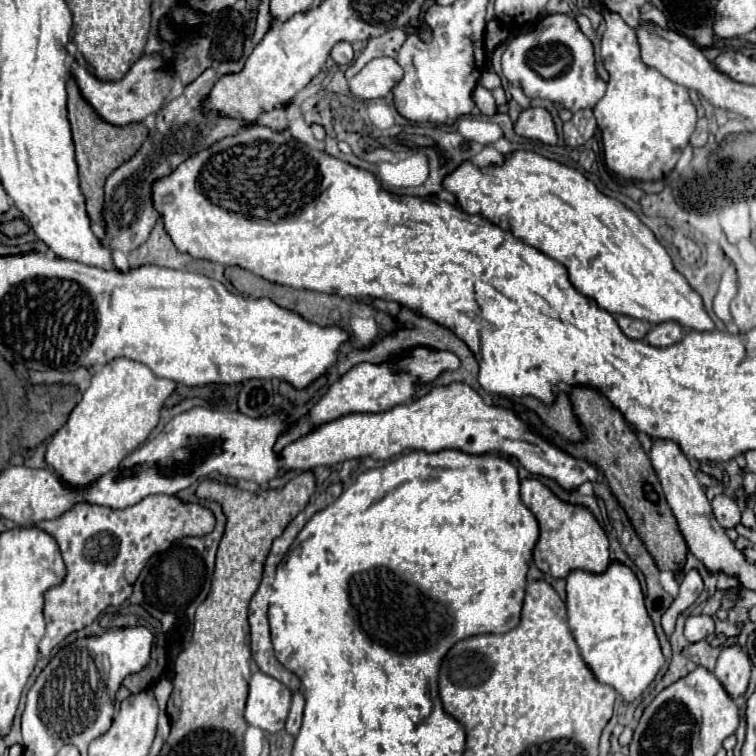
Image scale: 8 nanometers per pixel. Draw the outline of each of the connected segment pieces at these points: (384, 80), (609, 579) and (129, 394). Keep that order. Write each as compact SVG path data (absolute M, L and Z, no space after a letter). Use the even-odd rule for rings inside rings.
M374 58L350 80L350 92L362 100L384 98L392 92L402 74L404 72L394 58Z
M618 560L600 574L572 570L566 576L566 606L572 636L594 676L622 694L626 702L638 698L656 678L664 656L636 574Z
M116 358L100 368L84 392L82 400L70 412L66 424L50 438L44 460L60 480L70 488L88 488L104 472L110 472L120 460L140 446L158 424L164 400L174 392L176 384L158 378L140 362Z

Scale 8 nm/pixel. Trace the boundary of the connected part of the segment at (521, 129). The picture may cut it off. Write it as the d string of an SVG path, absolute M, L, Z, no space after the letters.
M546 108L522 110L516 124L514 124L514 132L518 136L540 140L544 144L556 144L556 140L558 140L554 120Z

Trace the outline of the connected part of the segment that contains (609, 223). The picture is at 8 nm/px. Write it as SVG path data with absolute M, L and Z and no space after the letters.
M516 150L516 152L512 152L512 154L508 154L508 156L504 158L504 164L498 164L498 166L494 164L494 166L478 168L478 166L472 164L470 160L462 162L452 174L448 174L448 176L444 178L444 190L448 190L450 194L456 196L456 202L458 202L458 206L460 206L464 212L484 216L484 218L490 220L492 224L500 226L502 230L510 230L510 232L512 232L516 238L520 238L522 242L534 246L536 250L540 250L540 252L544 252L546 256L554 258L556 262L564 264L566 270L568 270L568 274L570 274L570 282L574 284L574 288L576 288L580 294L584 294L586 298L592 298L602 310L606 310L606 312L610 312L610 314L616 314L616 312L618 312L618 314L626 314L626 316L632 316L632 318L638 318L638 320L646 320L646 322L650 322L650 324L660 324L660 322L674 320L674 322L680 322L682 326L692 328L692 330L714 330L714 322L712 322L710 316L706 314L706 310L704 310L704 306L702 306L702 298L690 288L690 284L686 282L686 278L684 278L680 272L676 272L676 268L672 266L672 260L670 260L668 252L666 252L664 246L654 238L652 230L650 230L648 226L644 226L644 224L638 220L638 216L636 216L630 208L626 208L622 202L604 196L590 180L586 180L586 178L582 176L580 170L568 168L568 166L564 166L564 164L560 164L560 162L548 160L548 158L544 158L544 156L540 156L540 154L534 154L534 152L528 152L528 150Z

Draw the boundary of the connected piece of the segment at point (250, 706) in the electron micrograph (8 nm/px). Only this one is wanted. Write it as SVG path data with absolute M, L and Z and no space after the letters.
M254 670L244 712L244 718L250 726L258 726L270 734L280 732L286 724L290 704L292 692L282 682L272 676L264 676L260 670Z

